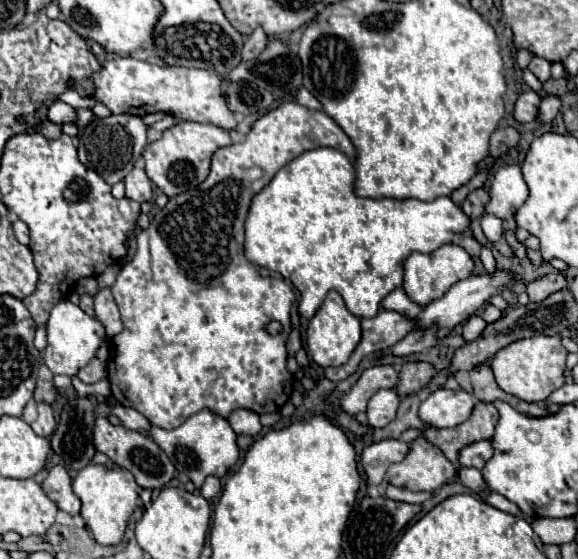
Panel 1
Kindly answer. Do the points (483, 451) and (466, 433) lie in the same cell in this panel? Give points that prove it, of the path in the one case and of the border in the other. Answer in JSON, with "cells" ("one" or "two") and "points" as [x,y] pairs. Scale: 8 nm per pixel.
{"cells":"two","points":[[458,466],[458,459],[460,458],[461,450],[464,449],[464,447],[467,447],[472,443],[476,443],[476,441],[491,440]]}

